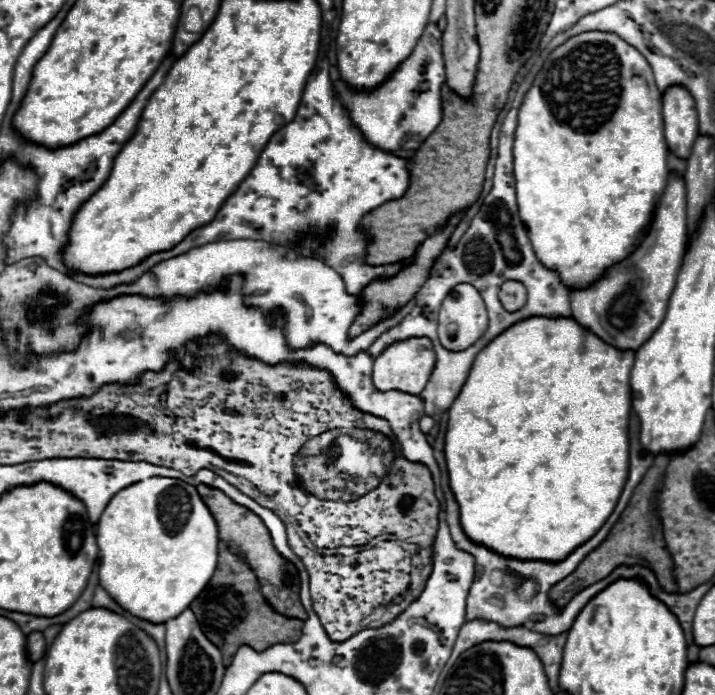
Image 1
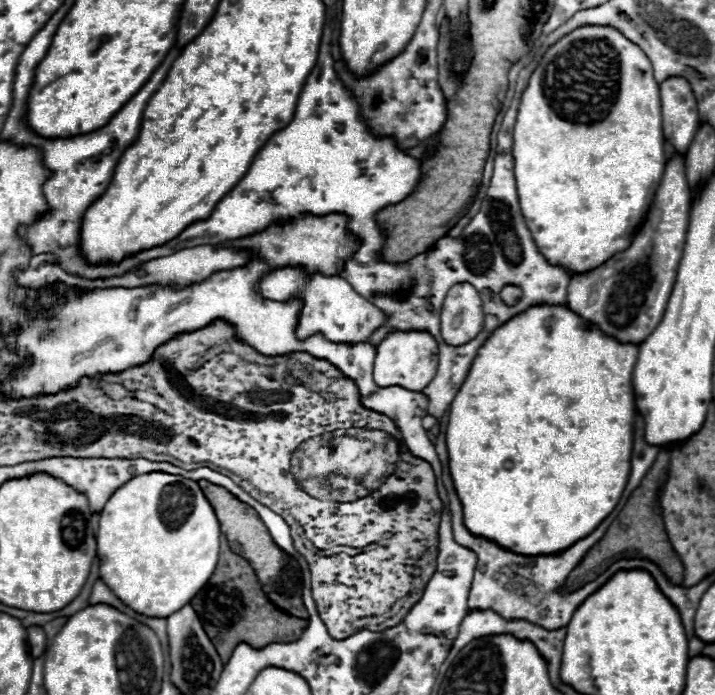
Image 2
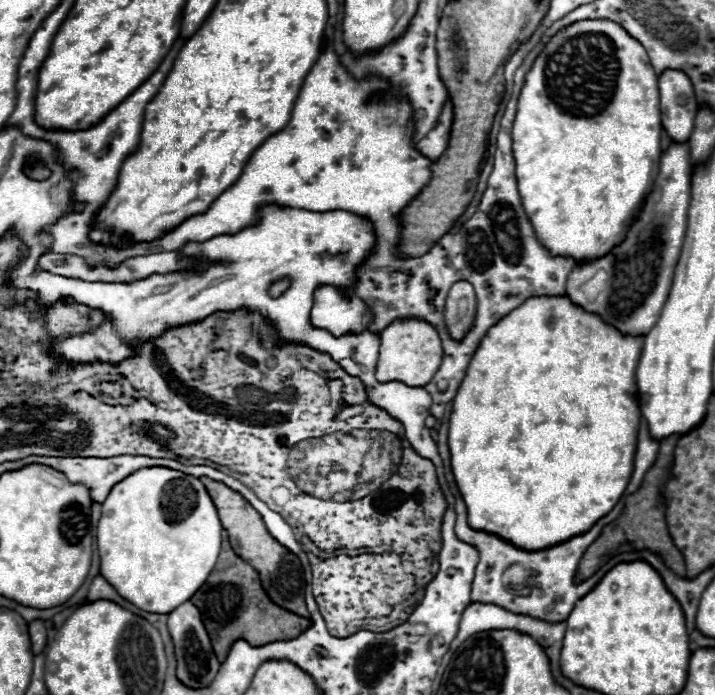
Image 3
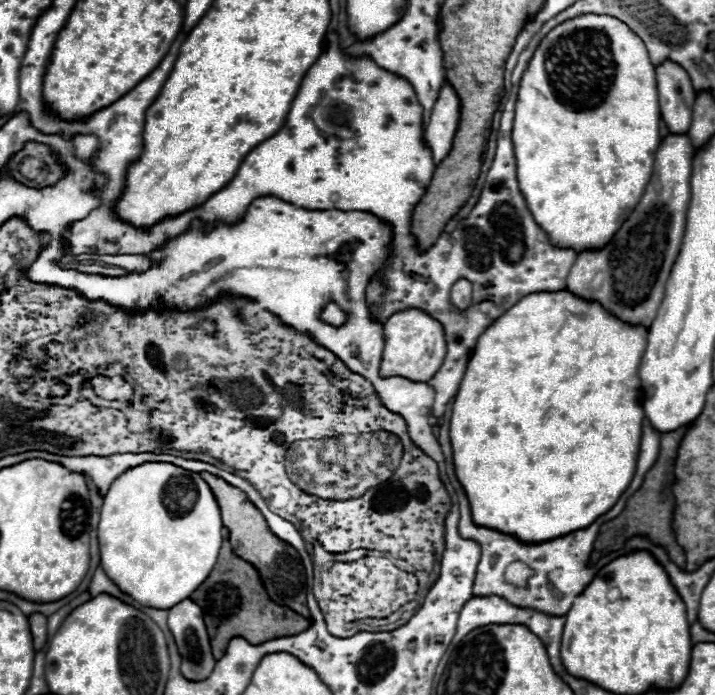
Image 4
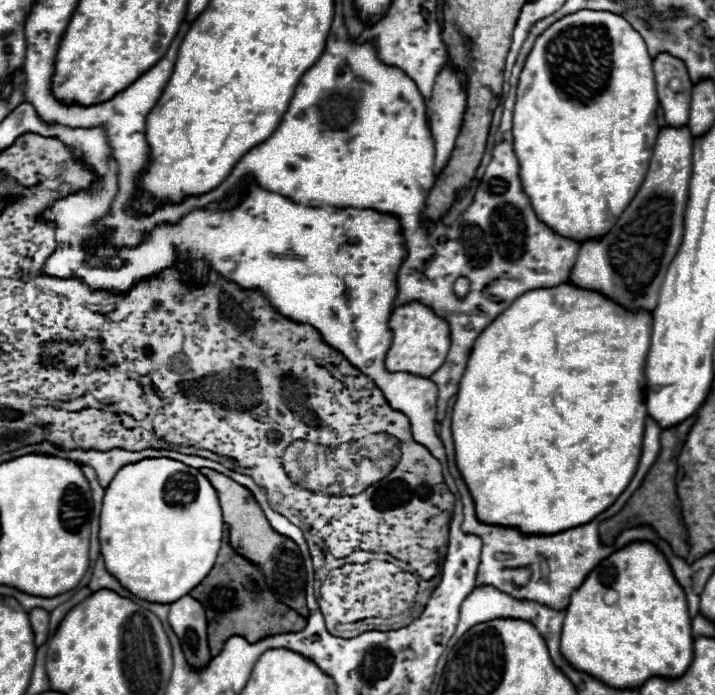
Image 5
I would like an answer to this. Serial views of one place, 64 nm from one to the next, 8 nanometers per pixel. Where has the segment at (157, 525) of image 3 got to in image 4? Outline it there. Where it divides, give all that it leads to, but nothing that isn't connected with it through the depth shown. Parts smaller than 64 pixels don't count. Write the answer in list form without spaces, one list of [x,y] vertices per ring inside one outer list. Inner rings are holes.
[[[146,462],[128,468],[108,488],[100,512],[98,542],[106,576],[142,606],[168,610],[188,598],[210,574],[222,544],[220,508],[210,486],[198,472],[168,462]]]

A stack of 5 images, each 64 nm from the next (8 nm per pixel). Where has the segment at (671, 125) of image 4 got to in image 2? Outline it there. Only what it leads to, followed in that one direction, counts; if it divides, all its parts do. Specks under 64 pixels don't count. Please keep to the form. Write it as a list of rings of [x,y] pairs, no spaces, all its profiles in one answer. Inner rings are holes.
[[[670,76],[660,84],[662,116],[664,116],[664,136],[678,150],[688,150],[692,136],[698,128],[696,98],[686,78]]]

